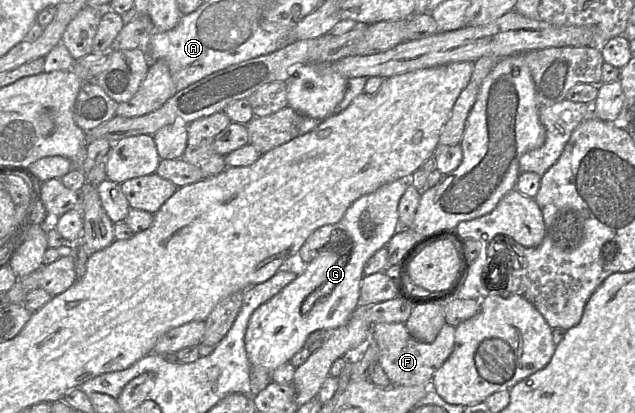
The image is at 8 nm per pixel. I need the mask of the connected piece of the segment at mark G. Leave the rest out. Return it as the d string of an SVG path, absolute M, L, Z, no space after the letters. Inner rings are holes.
M400 178L365 194L354 201L338 223L349 237L345 251L327 250L314 260L303 265L298 276L279 293L260 305L251 315L244 337L245 350L251 367L261 367L272 372L304 348L307 336L319 329L335 330L344 326L359 305L360 286L364 277L363 268L368 259L380 248L385 247L399 225L399 201L409 185L409 178Z

